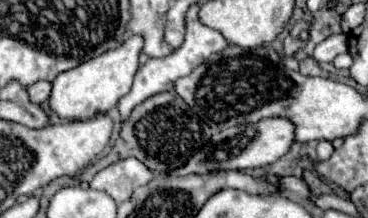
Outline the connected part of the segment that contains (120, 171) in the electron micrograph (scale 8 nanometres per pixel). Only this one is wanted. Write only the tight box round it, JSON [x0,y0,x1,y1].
[91,158,155,202]

